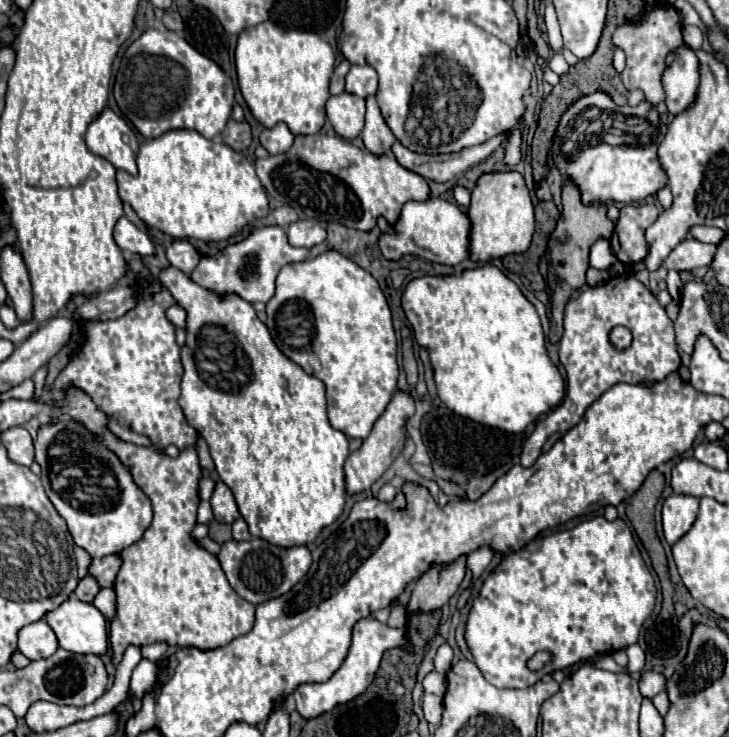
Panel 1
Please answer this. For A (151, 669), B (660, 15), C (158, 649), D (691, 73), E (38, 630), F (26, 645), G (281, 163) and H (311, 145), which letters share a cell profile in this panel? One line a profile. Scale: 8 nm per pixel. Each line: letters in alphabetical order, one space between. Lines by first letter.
A
B
C
D
E F
G H

